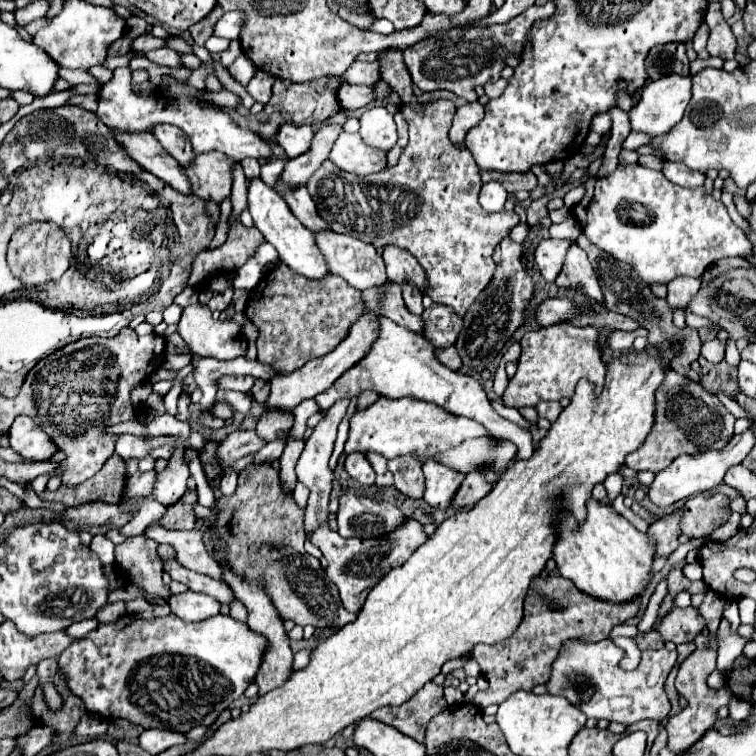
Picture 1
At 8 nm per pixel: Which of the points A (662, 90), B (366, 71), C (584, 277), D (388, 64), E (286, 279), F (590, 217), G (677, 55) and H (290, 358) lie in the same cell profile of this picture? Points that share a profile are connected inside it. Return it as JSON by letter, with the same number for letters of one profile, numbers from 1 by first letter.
{"A":1,"B":2,"C":3,"D":4,"E":5,"F":6,"G":7,"H":5}

